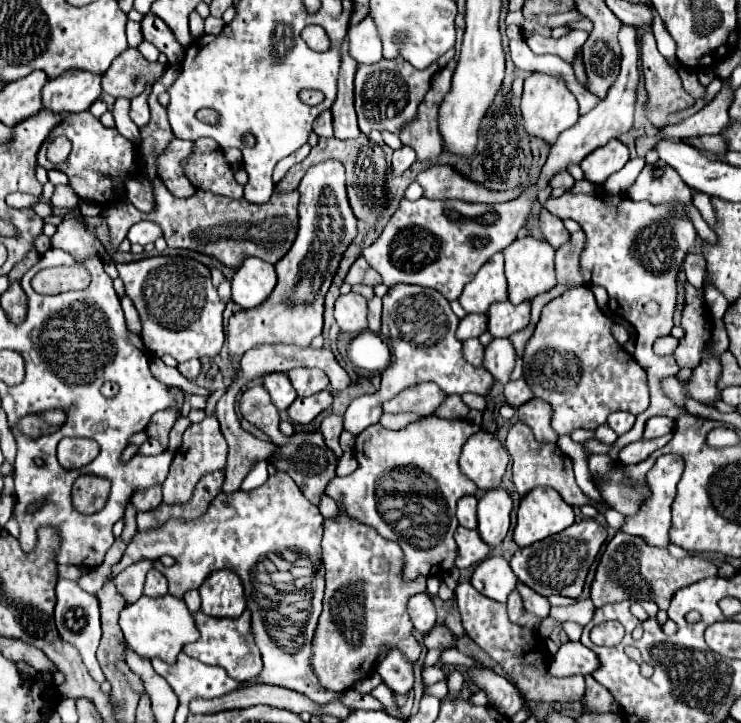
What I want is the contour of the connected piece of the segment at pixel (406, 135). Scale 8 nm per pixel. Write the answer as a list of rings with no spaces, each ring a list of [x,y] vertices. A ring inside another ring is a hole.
[[[451,59],[447,67],[435,75],[429,93],[419,105],[419,119],[415,119],[411,127],[405,127],[399,133],[401,141],[413,147],[413,151],[417,153],[417,161],[435,161],[443,151],[443,141],[437,129],[437,107],[443,95],[449,91],[453,69],[455,69],[455,59]]]

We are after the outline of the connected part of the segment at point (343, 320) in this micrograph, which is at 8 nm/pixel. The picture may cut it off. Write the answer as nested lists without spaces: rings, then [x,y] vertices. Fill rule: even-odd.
[[[357,293],[341,295],[335,301],[335,321],[341,331],[359,335],[367,329],[367,299]]]

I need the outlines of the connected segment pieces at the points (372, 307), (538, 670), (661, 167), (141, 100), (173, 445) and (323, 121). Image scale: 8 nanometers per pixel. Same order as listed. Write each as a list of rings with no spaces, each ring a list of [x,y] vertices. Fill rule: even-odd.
[[[373,297],[369,301],[369,329],[373,333],[379,333],[381,329],[381,299]]]
[[[461,583],[455,589],[457,607],[463,619],[463,627],[467,635],[509,675],[511,683],[519,691],[519,695],[527,701],[557,701],[557,703],[573,703],[583,697],[585,681],[581,675],[573,677],[551,677],[547,673],[549,653],[537,641],[537,633],[527,631],[527,627],[519,627],[509,621],[507,605],[497,603],[481,595],[471,583]]]
[[[663,161],[655,165],[645,165],[639,173],[637,181],[629,187],[627,197],[633,201],[649,201],[653,205],[659,203],[681,203],[691,205],[691,187],[687,187],[675,169],[667,167]]]
[[[151,90],[144,91],[141,95],[131,99],[131,109],[129,109],[129,117],[137,127],[143,127],[143,123],[147,123],[150,119],[150,110],[147,103],[147,97]]]
[[[181,417],[181,419],[173,425],[171,435],[169,435],[169,449],[167,449],[167,451],[175,453],[175,451],[181,447],[181,437],[183,437],[183,431],[185,431],[189,425],[191,425],[191,421],[189,421],[187,417]]]
[[[323,111],[315,123],[313,123],[313,131],[319,137],[333,137],[333,125],[331,125],[331,111]]]

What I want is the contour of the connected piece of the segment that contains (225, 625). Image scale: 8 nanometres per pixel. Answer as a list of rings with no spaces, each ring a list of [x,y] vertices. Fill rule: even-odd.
[[[245,609],[243,615],[239,619],[215,619],[215,617],[207,617],[201,611],[195,613],[195,623],[197,629],[201,633],[199,641],[189,643],[183,651],[193,657],[203,661],[205,665],[219,665],[227,671],[227,675],[235,681],[251,681],[255,679],[255,675],[259,675],[263,663],[261,663],[261,655],[259,649],[255,647],[253,635],[251,635],[251,613]]]

